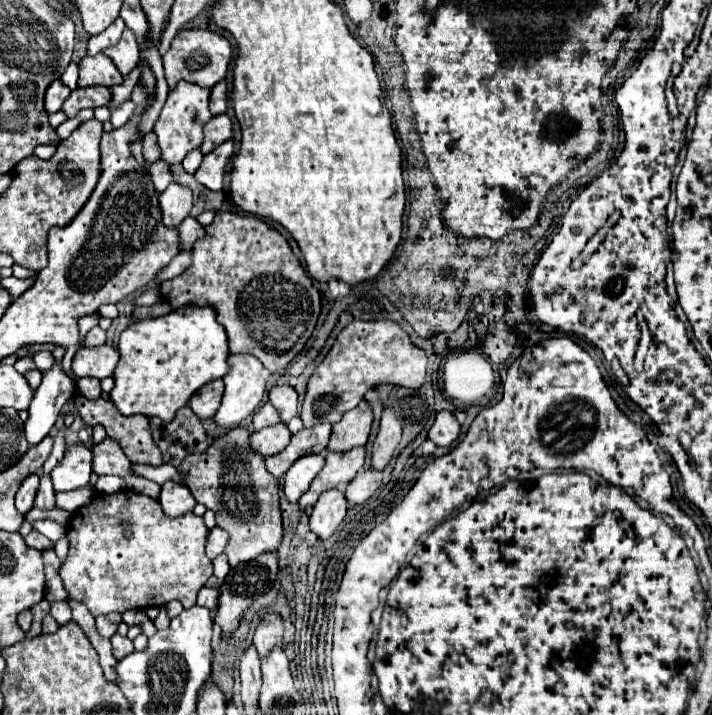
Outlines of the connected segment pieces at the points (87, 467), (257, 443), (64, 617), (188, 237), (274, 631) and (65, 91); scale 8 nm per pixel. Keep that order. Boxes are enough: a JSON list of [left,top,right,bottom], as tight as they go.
[[51,444,91,492],[251,422,291,458],[51,600,71,624],[177,216,205,250],[253,614,283,658],[45,80,71,112]]

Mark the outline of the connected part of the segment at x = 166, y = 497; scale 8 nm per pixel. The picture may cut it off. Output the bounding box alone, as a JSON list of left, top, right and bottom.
[159,482,197,518]

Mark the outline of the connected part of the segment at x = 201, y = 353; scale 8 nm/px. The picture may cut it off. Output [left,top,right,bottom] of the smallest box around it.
[111,304,229,422]

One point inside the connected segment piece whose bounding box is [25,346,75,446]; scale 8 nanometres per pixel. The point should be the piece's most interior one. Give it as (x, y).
(57, 387)

